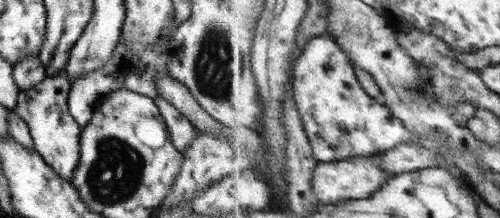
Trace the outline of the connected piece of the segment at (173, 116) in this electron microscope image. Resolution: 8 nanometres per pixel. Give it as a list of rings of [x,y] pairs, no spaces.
[[[156,96],[153,100],[164,117],[172,144],[178,151],[184,154],[186,147],[196,137],[196,128],[180,111],[172,107],[172,104],[169,104],[166,100],[159,96]]]

